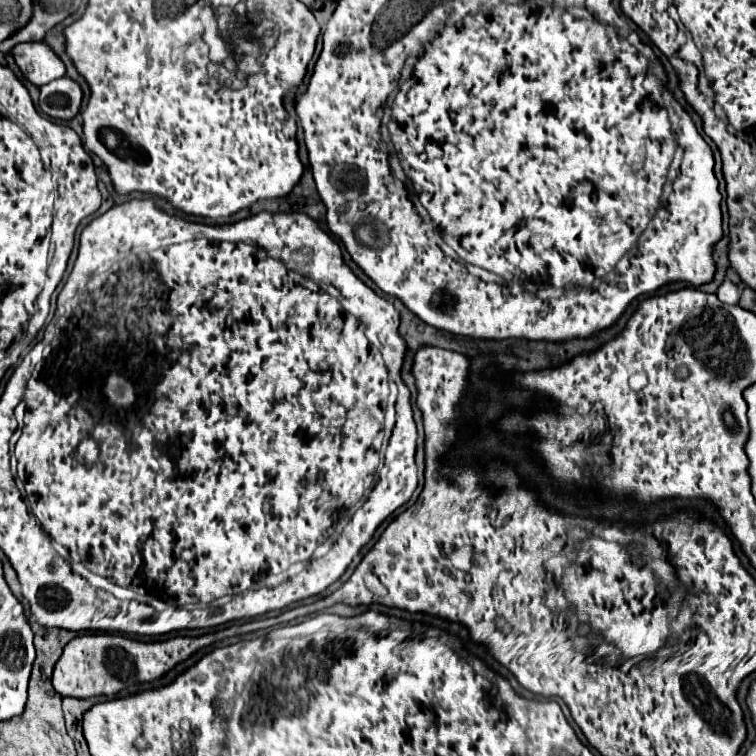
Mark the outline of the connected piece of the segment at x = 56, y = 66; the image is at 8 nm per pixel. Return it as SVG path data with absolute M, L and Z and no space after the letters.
M43 41L41 43L21 43L11 53L21 73L37 87L65 75L63 61Z

